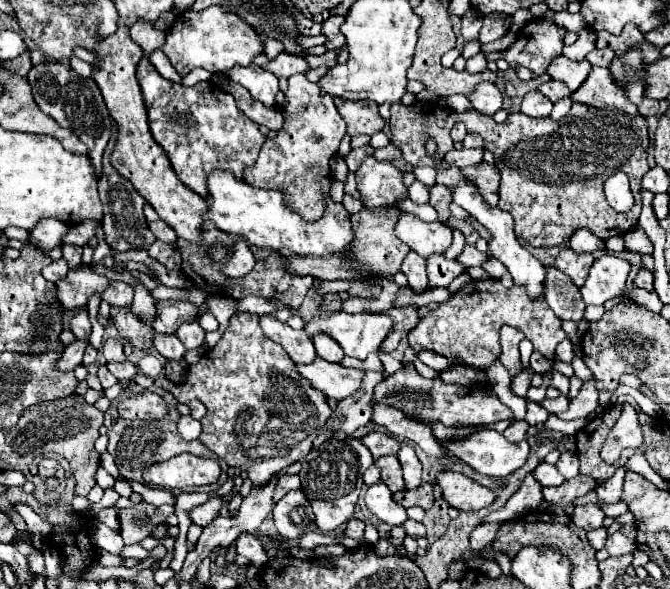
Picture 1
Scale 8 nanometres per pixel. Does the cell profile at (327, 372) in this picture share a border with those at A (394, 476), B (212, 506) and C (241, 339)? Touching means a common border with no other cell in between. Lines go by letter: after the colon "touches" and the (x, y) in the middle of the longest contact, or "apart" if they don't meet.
A: apart
B: apart
C: touches (310, 384)

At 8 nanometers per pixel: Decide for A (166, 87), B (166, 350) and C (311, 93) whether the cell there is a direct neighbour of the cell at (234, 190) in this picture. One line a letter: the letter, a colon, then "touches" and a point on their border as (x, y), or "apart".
A: touches (221, 169)
B: apart
C: touches (286, 204)

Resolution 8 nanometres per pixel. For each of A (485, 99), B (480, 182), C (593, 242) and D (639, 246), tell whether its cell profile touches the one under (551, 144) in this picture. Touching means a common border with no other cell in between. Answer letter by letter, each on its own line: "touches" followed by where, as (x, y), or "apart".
A: touches (481, 112)
B: touches (499, 183)
C: touches (590, 232)
D: touches (630, 230)

